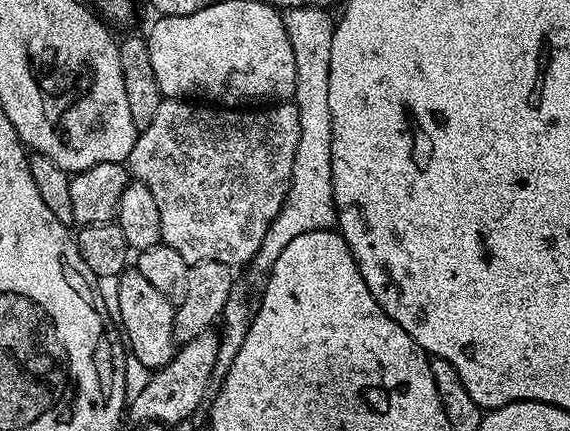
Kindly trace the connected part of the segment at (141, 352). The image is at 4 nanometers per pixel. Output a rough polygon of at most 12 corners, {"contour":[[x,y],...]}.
{"contour":[[138,268],[119,275],[114,309],[151,372],[177,349],[175,307]]}

